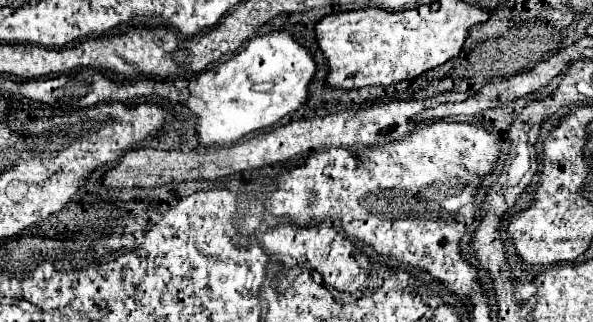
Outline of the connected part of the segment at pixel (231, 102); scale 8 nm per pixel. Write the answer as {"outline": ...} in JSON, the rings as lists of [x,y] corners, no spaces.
{"outline":[[[275,30],[271,34],[251,38],[243,52],[239,52],[237,56],[233,56],[231,60],[223,64],[217,64],[211,70],[205,70],[193,82],[193,86],[187,86],[179,102],[183,100],[191,108],[191,112],[197,116],[197,136],[201,144],[205,146],[231,144],[249,132],[271,128],[281,118],[297,112],[309,100],[309,84],[315,78],[315,72],[317,72],[317,64],[311,58],[311,54],[289,32]]]}

